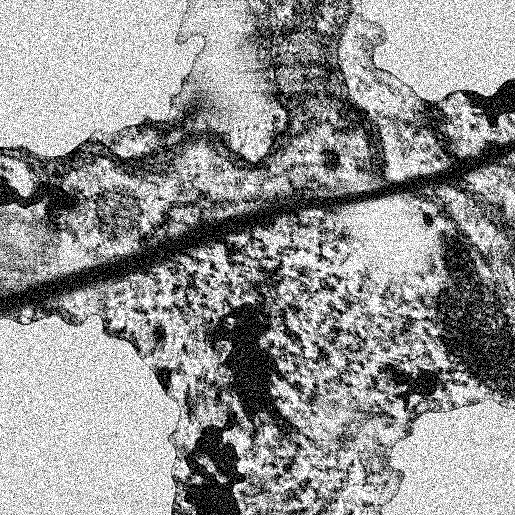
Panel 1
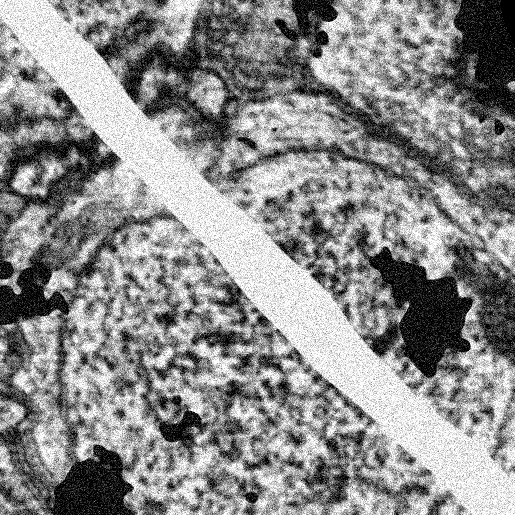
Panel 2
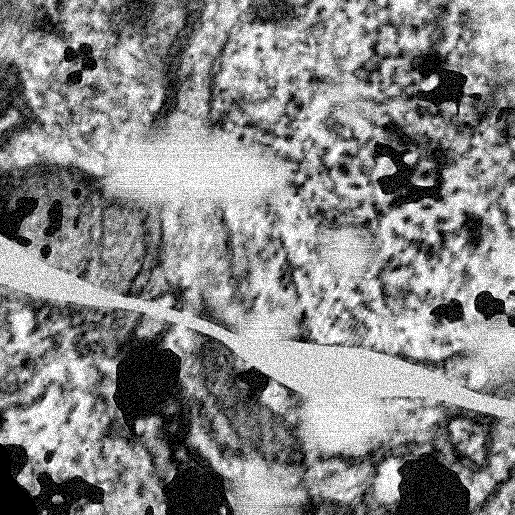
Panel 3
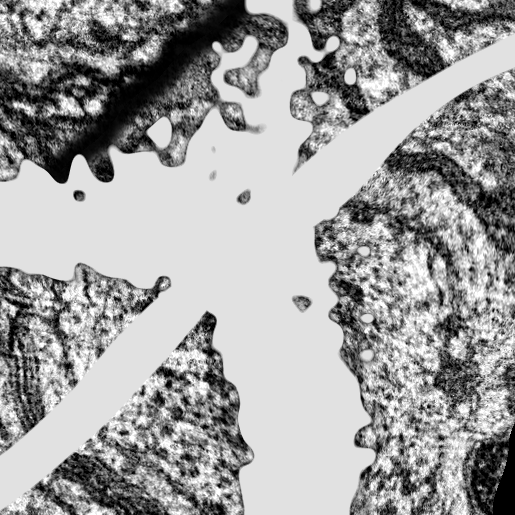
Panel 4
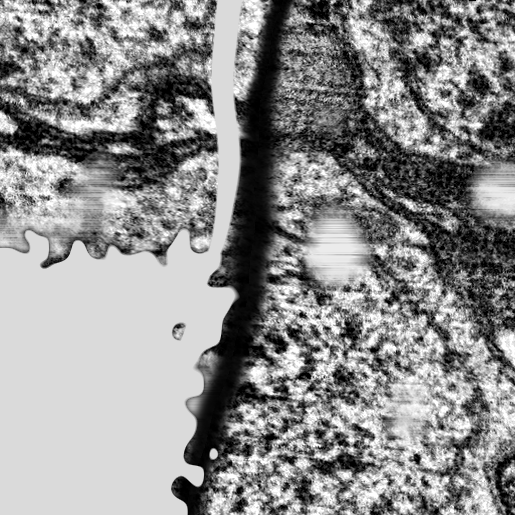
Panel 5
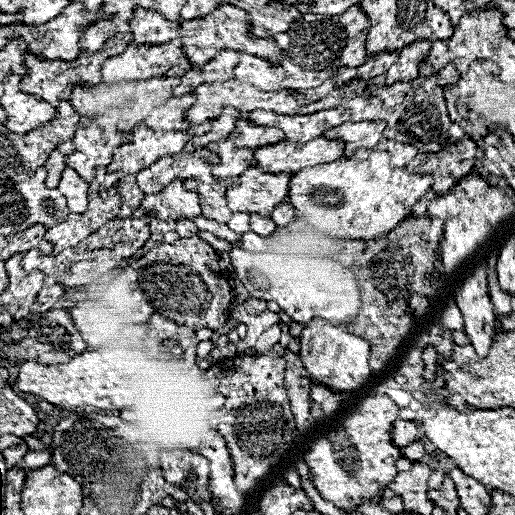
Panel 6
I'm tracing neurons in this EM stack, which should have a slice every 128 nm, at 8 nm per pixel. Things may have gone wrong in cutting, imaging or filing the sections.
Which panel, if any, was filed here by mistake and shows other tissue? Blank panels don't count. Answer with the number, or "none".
6

